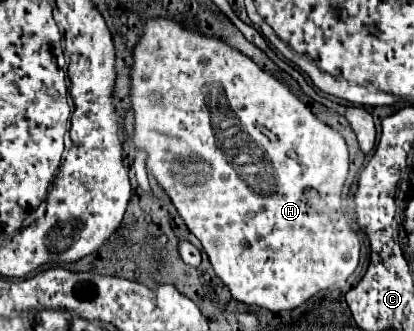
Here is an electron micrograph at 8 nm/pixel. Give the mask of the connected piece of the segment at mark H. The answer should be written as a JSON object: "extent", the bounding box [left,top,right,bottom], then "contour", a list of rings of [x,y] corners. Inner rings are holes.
{"extent":[130,16,360,312],"contour":[[[160,16],[146,20],[144,34],[134,46],[132,58],[134,64],[130,70],[130,102],[134,112],[134,148],[146,152],[146,168],[170,196],[188,230],[202,242],[202,248],[208,254],[216,276],[230,290],[232,298],[242,300],[250,306],[266,308],[270,312],[294,310],[320,290],[326,290],[332,284],[346,280],[356,270],[360,256],[360,240],[356,230],[344,220],[344,212],[340,206],[350,166],[348,146],[340,132],[318,120],[310,112],[310,108],[290,92],[286,84],[258,68],[258,64],[254,64],[248,56],[244,56],[224,40],[218,40],[216,36],[204,36],[198,30],[186,30],[176,20]]]}

